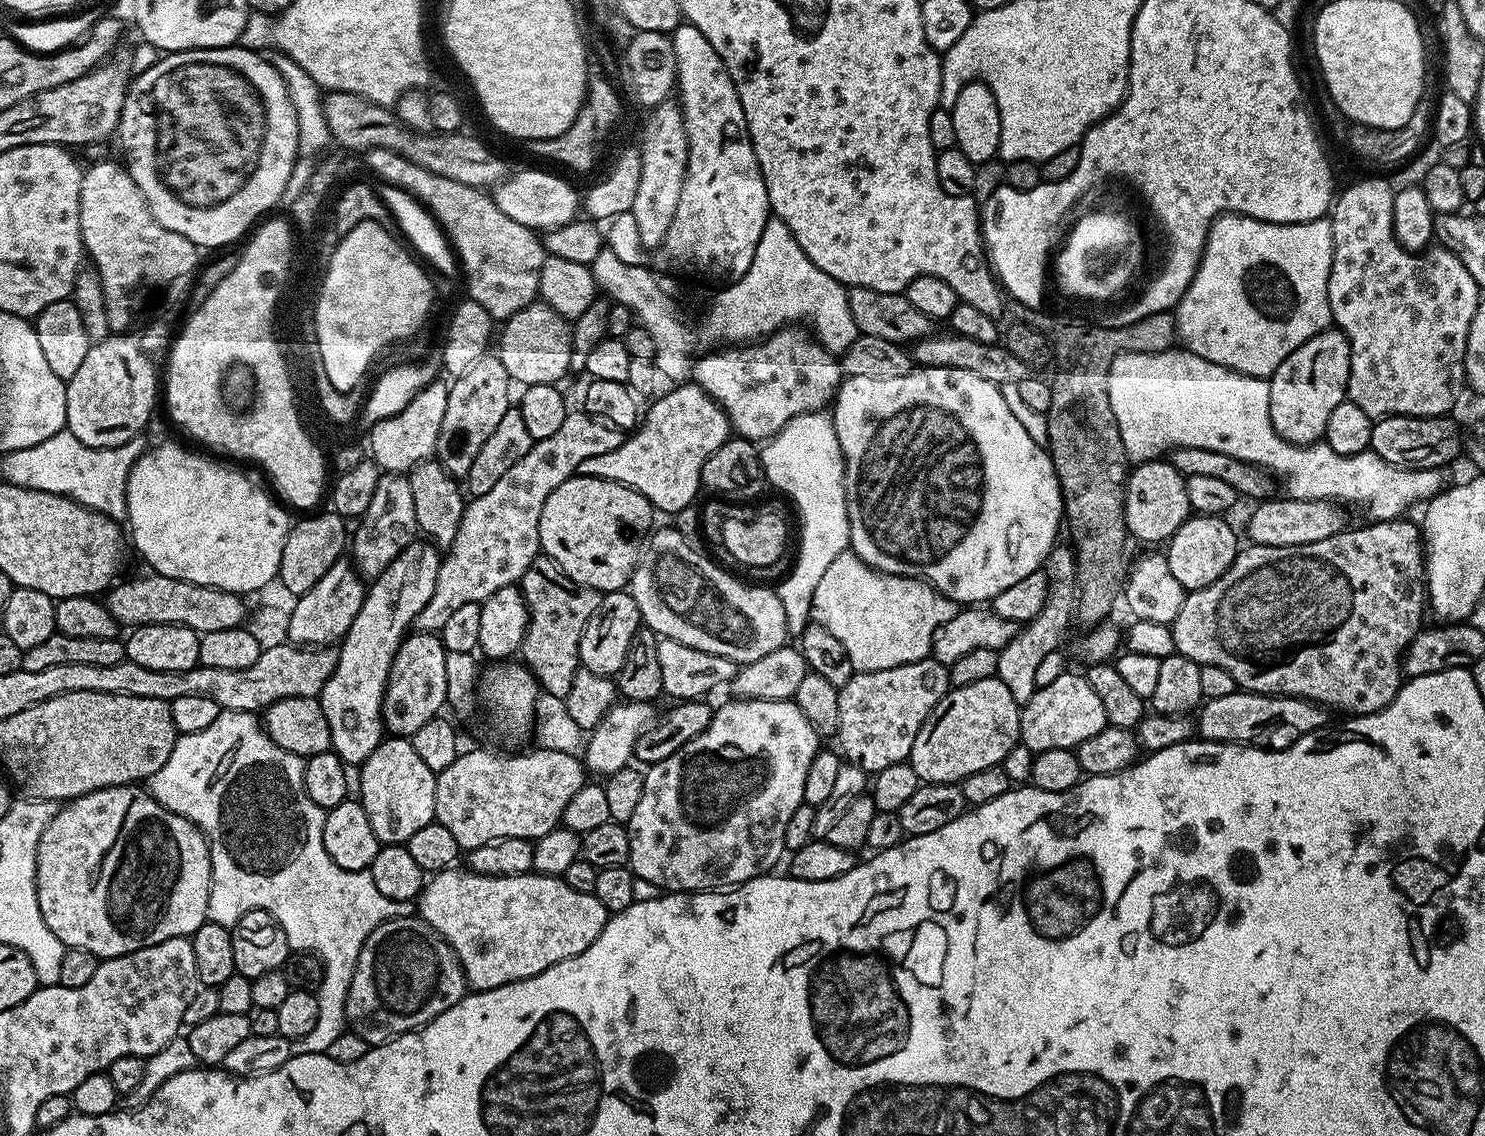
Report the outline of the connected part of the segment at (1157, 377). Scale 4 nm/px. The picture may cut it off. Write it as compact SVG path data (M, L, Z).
M1187 350L1158 354L1123 352L1109 366L1107 384L1106 403L1114 410L1126 454L1132 462L1155 460L1173 448L1202 446L1202 450L1218 450L1218 454L1230 454L1230 458L1250 462L1279 478L1282 484L1284 479L1284 484L1288 487L1287 495L1293 500L1330 500L1344 506L1357 504L1360 508L1368 508L1367 519L1372 522L1403 517L1407 513L1404 511L1408 504L1414 503L1419 496L1431 498L1442 488L1439 471L1393 468L1371 450L1347 456L1334 454L1334 450L1330 450L1330 446L1323 442L1301 445L1286 442L1270 422L1270 390L1267 379L1231 372L1229 368L1206 362L1206 358L1198 358L1198 354Z

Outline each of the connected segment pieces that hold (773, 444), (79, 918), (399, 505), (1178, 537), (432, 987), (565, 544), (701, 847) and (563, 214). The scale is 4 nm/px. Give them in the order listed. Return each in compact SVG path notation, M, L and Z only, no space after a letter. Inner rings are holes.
M813 412L795 416L778 435L767 441L760 453L767 483L785 492L800 511L800 553L796 556L796 565L792 573L774 588L782 602L782 614L786 614L786 630L792 638L799 638L812 620L814 590L818 590L818 582L822 574L826 574L826 566L830 566L840 552L849 551L850 548L850 496L848 500L846 493L840 493L840 460L844 457L844 449L840 447L840 440L832 427L831 415Z
M119 784L109 788L99 788L80 796L76 800L67 801L60 813L42 830L42 838L38 842L36 855L36 893L38 906L42 910L42 918L49 930L64 943L65 948L90 950L90 954L99 956L101 961L113 960L116 956L125 956L134 950L142 950L146 946L154 946L158 942L166 942L166 938L178 938L194 935L208 920L208 899L212 885L212 863L208 839L204 833L178 814L161 806L147 787L136 784Z
M381 475L378 486L374 489L374 498L368 509L364 511L359 524L360 529L357 530L356 537L352 540L351 563L361 577L381 576L386 570L386 566L390 566L390 562L394 562L394 558L398 558L398 554L402 554L405 546L413 543L415 536L412 535L417 535L418 532L414 514L414 494L410 490L407 475Z
M1189 515L1171 540L1166 544L1166 555L1170 562L1170 574L1182 582L1188 592L1210 586L1230 570L1238 551L1236 532L1227 524L1224 516Z
M419 915L395 916L392 920L383 920L370 933L358 954L354 978L346 998L346 1024L369 1046L384 1044L403 1032L415 1032L417 1028L423 1028L438 1014L450 1010L450 1006L458 1003L465 994L464 971L452 947Z
M574 475L562 482L562 486L546 498L546 506L542 506L542 518L538 522L540 546L543 555L550 557L565 574L574 578L574 582L590 586L602 594L619 592L629 587L632 571L640 562L642 541L653 527L652 515L654 509L651 502L638 490L613 480Z
M729 699L729 704L717 707L712 714L712 721L686 746L674 750L670 758L651 765L644 772L644 789L642 799L638 802L638 810L634 810L634 818L627 822L628 837L630 838L630 858L628 864L639 879L654 882L665 893L670 892L710 892L713 890L727 890L738 884L745 884L759 876L771 873L772 868L780 860L780 855L785 855L784 835L786 826L794 810L804 803L804 787L806 786L806 770L810 770L810 762L814 762L816 753L821 751L822 738L810 726L806 714L798 710L792 700L737 700Z
M540 168L515 172L494 189L494 199L502 214L507 214L509 218L514 218L514 222L522 222L522 226L540 234L547 234L552 228L566 226L566 222L577 219L582 208L581 193L576 193L562 177L552 172L543 172Z

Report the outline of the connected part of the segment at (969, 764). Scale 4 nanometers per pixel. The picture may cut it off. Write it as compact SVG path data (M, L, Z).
M996 676L986 678L982 682L973 682L970 686L952 688L936 703L934 710L930 710L926 722L921 726L918 730L918 734L914 738L914 746L912 747L912 754L910 757L910 763L913 770L920 775L921 781L929 784L955 784L964 780L970 774L974 774L978 770L986 770L987 768L1003 765L1006 754L1010 754L1012 747L1020 743L1020 709L1021 705L1014 702L1014 694L1010 694L1010 689L1007 688L1006 682L1002 682Z

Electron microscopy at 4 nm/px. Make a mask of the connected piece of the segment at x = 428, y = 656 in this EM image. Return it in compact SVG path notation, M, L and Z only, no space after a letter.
M413 631L405 636L390 666L388 685L384 691L382 715L384 727L393 736L411 738L426 722L441 715L446 694L446 658L444 641L435 632Z

